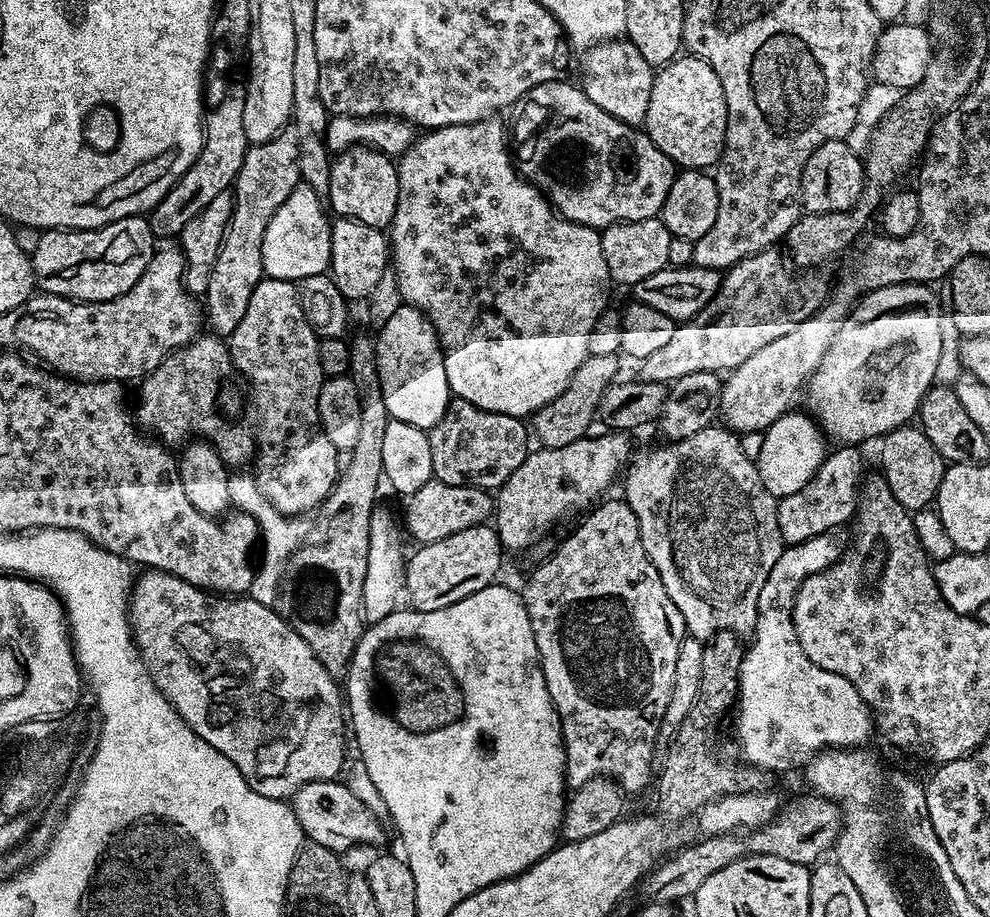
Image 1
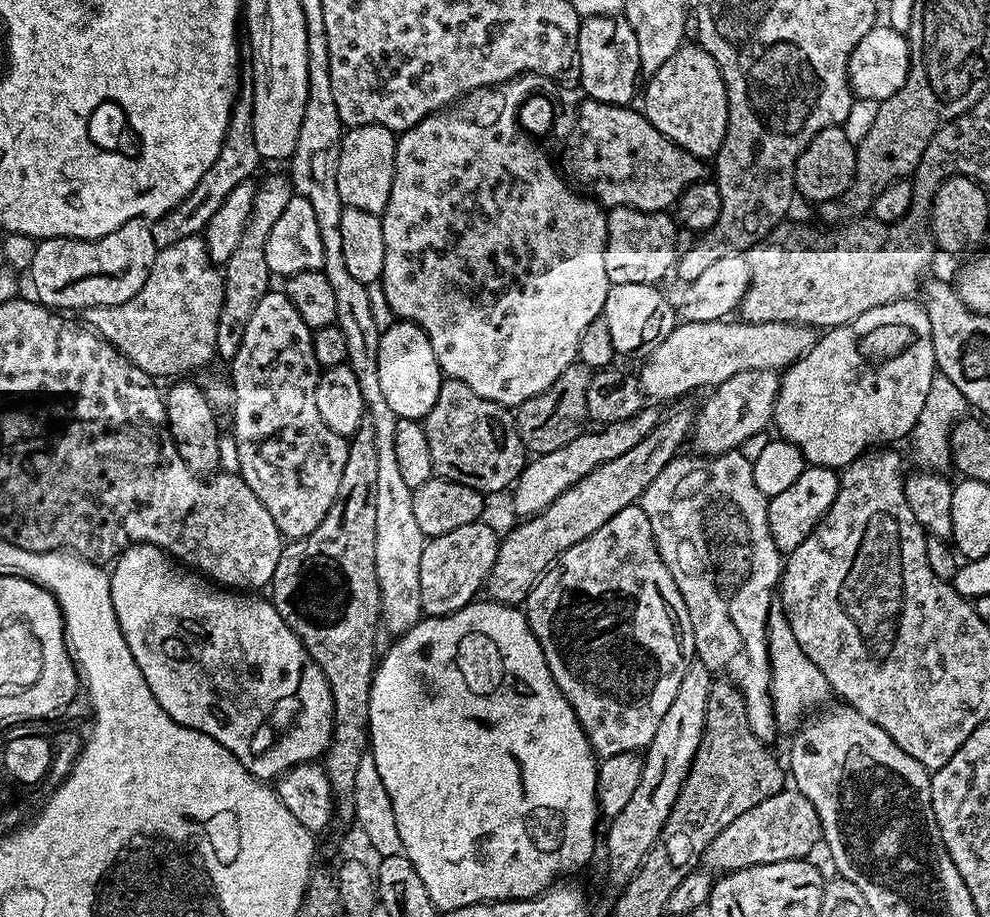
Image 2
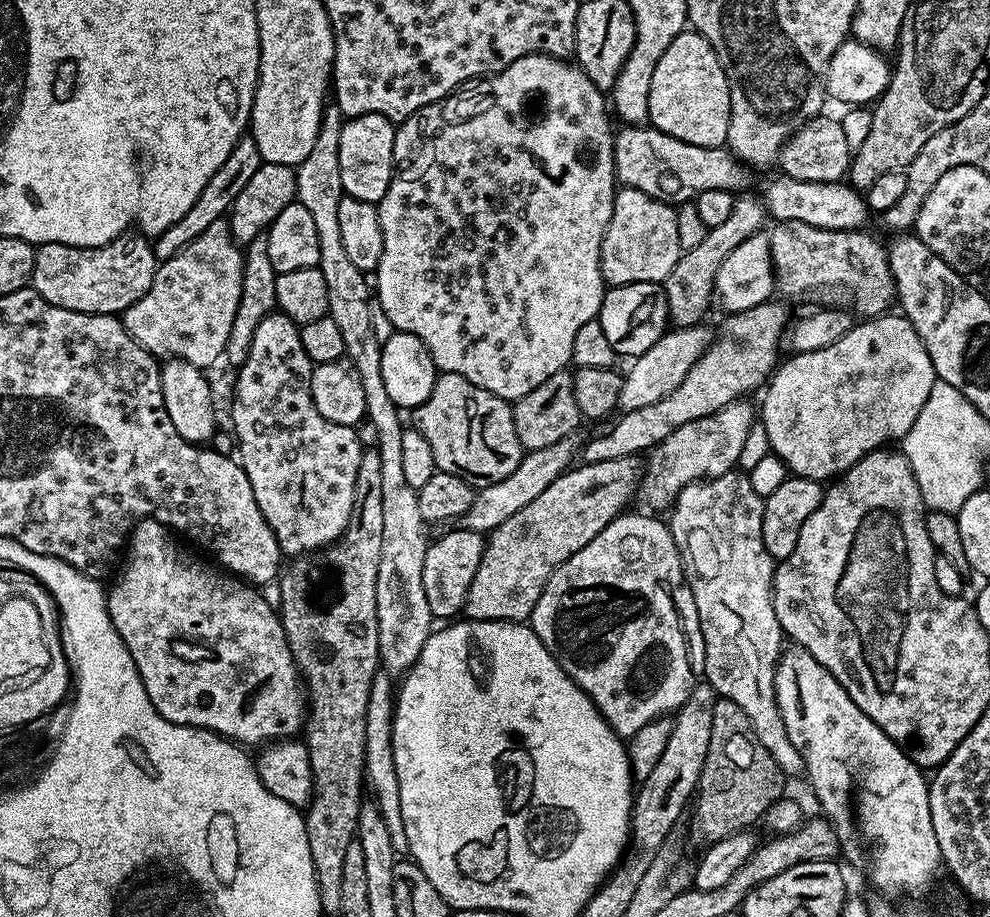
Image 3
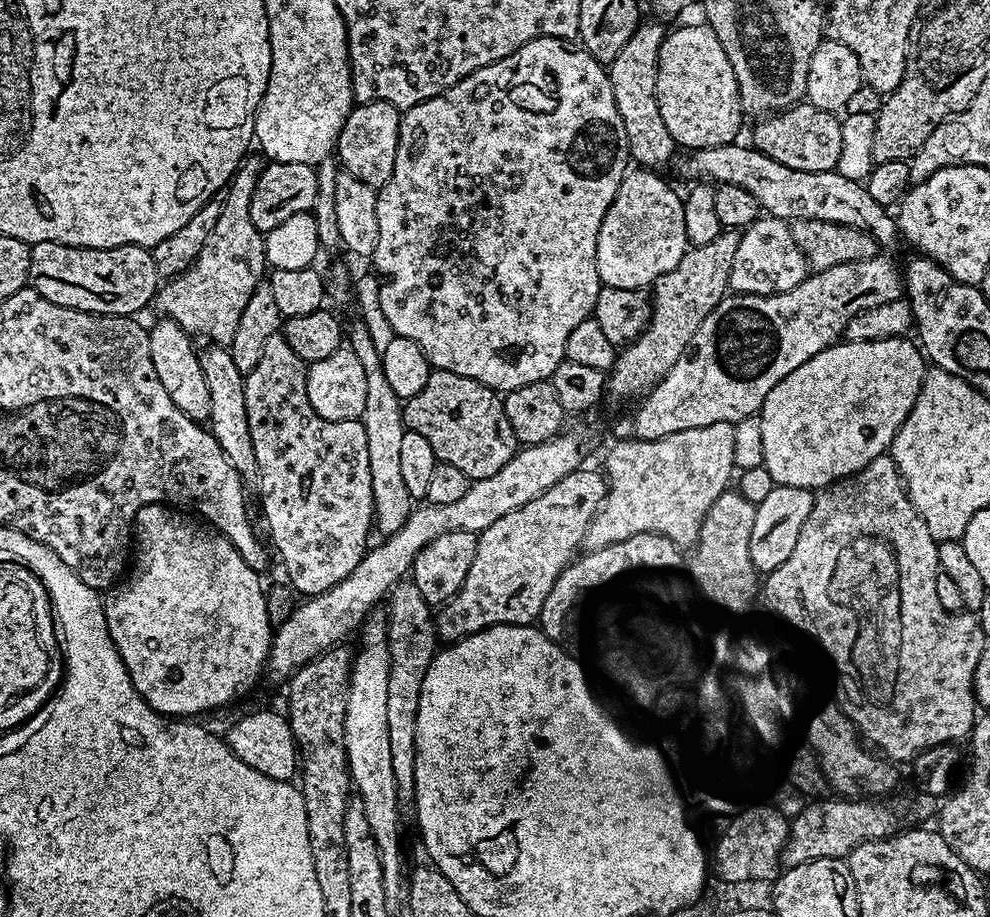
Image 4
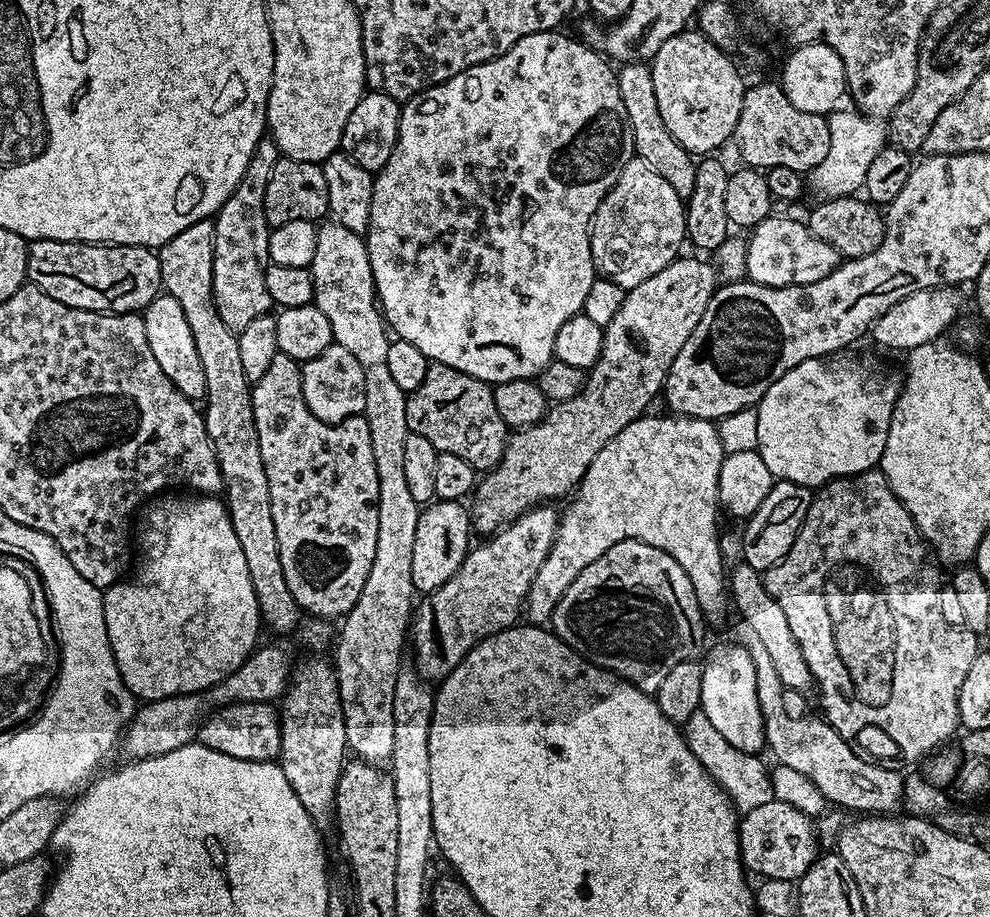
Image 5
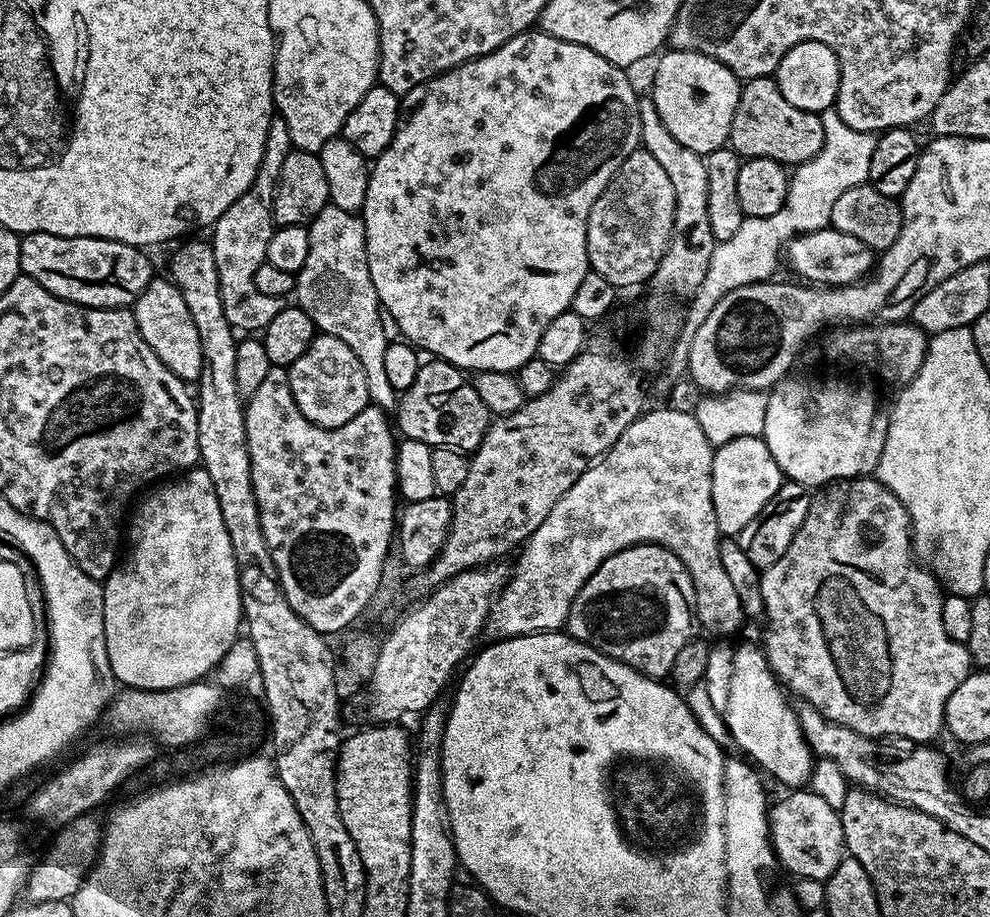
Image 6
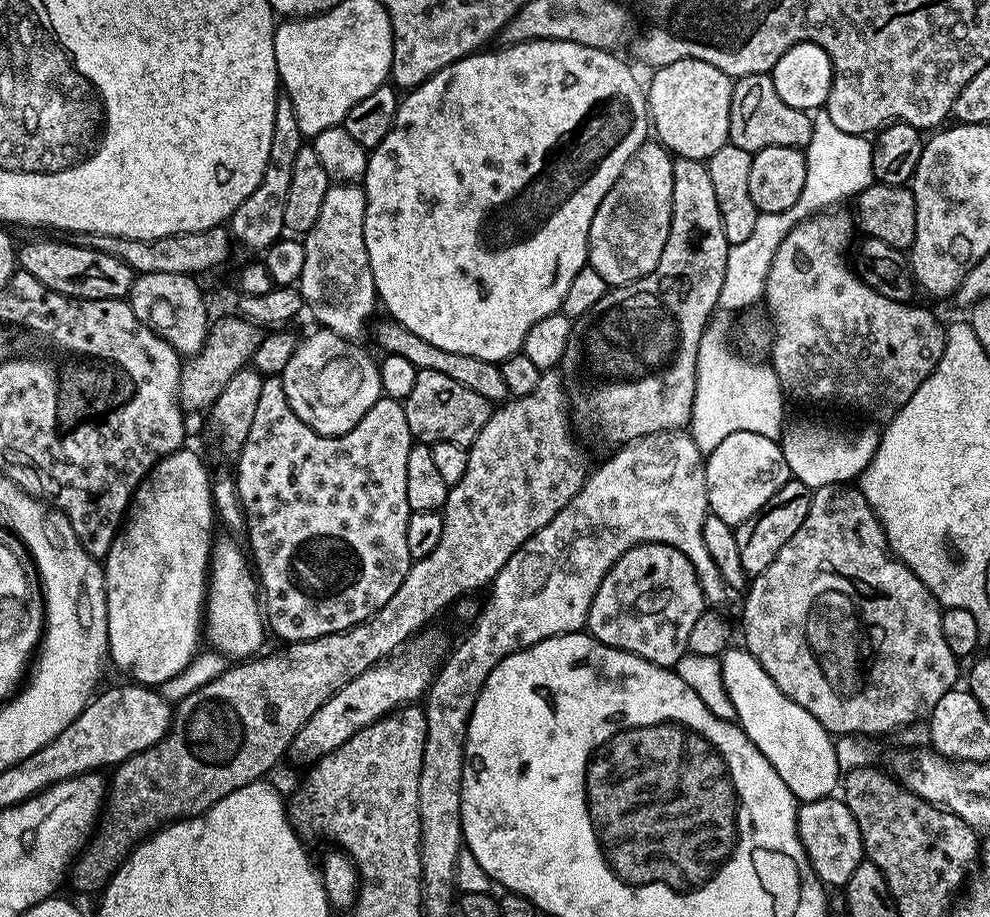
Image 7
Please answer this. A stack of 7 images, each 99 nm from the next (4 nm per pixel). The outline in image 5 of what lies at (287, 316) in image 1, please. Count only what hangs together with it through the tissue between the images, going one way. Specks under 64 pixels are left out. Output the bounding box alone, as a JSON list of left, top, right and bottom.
[252,352,378,622]

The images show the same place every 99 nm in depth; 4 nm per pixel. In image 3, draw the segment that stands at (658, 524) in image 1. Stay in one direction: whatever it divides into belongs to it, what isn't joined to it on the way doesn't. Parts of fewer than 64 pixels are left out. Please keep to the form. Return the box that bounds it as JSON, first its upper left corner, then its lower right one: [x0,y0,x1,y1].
[666,470,804,778]

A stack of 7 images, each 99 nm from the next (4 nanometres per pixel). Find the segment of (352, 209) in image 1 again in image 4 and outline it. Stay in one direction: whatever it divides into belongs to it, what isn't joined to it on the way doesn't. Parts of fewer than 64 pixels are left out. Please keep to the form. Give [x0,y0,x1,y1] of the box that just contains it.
[335,102,401,189]

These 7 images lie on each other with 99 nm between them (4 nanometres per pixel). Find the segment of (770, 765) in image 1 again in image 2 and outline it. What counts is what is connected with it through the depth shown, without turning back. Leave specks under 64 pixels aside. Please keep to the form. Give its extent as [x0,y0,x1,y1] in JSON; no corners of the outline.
[768,606,830,734]

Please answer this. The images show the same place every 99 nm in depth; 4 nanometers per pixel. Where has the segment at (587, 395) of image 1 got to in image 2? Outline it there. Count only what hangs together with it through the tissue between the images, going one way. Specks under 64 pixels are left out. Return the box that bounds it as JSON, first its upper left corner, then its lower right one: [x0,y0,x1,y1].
[514,362,593,456]

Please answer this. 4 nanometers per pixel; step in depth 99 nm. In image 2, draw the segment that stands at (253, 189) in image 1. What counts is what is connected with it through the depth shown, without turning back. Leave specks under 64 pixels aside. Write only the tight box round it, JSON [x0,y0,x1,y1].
[216,172,292,362]

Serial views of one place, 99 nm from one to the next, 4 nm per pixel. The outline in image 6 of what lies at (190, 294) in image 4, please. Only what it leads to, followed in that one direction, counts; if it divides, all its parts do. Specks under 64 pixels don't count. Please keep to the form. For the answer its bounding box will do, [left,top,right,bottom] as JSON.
[210,118,294,334]

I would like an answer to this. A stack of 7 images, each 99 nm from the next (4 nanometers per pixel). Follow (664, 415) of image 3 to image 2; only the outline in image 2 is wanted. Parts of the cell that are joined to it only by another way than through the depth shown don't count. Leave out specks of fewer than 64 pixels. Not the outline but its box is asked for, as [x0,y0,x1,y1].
[510,406,657,517]

